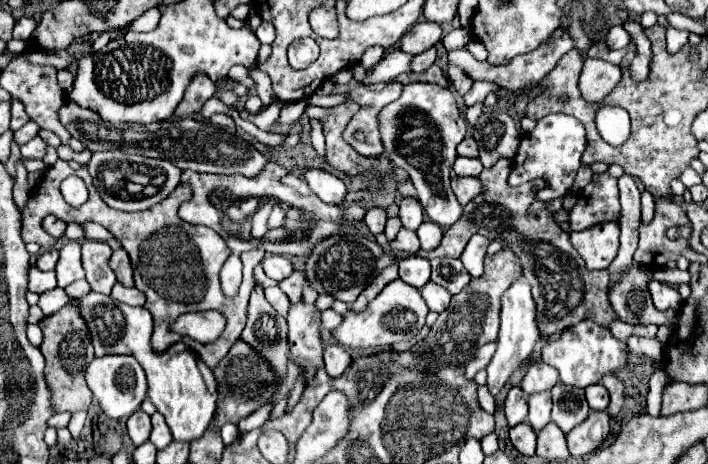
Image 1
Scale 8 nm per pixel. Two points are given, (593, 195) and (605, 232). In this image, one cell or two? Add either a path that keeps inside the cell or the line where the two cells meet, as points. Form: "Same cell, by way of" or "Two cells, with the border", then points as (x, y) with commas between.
Two cells, with the border (573, 232), (588, 230), (588, 227), (597, 226), (597, 224), (600, 223), (618, 221)

